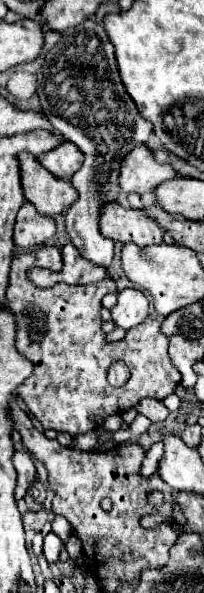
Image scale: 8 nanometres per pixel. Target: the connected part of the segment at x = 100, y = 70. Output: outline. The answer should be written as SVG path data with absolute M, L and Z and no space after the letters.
M87 19L85 23L63 31L61 39L45 51L37 81L41 107L51 121L53 131L85 153L83 167L71 177L73 187L79 191L79 199L65 215L67 235L87 261L109 267L113 261L113 241L101 235L99 217L103 205L113 203L119 197L119 165L123 163L123 157L131 153L133 147L147 143L153 133L151 123L141 117L137 105L123 89L115 47L99 19Z

